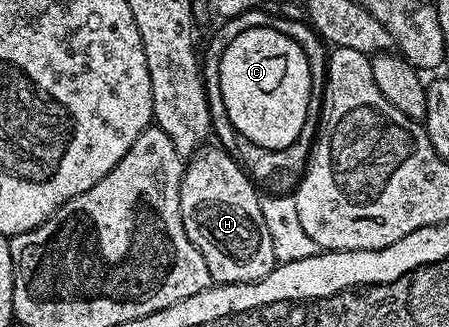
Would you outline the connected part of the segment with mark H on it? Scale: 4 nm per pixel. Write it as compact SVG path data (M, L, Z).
M203 147L189 157L180 182L184 234L200 250L210 279L217 284L251 284L277 267L272 234L264 222L259 189L229 151Z

